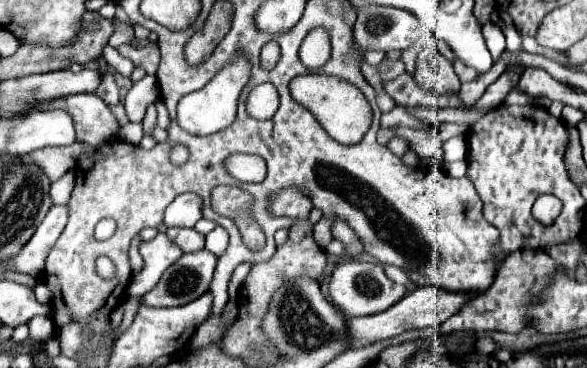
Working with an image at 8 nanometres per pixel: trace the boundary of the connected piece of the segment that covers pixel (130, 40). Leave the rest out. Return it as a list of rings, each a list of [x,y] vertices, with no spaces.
[[[116,22],[116,32],[110,36],[108,44],[114,46],[114,48],[118,48],[120,44],[134,44],[134,46],[140,46],[142,44],[144,46],[144,42],[136,40],[136,36],[132,34],[130,24],[124,24],[124,22]]]

